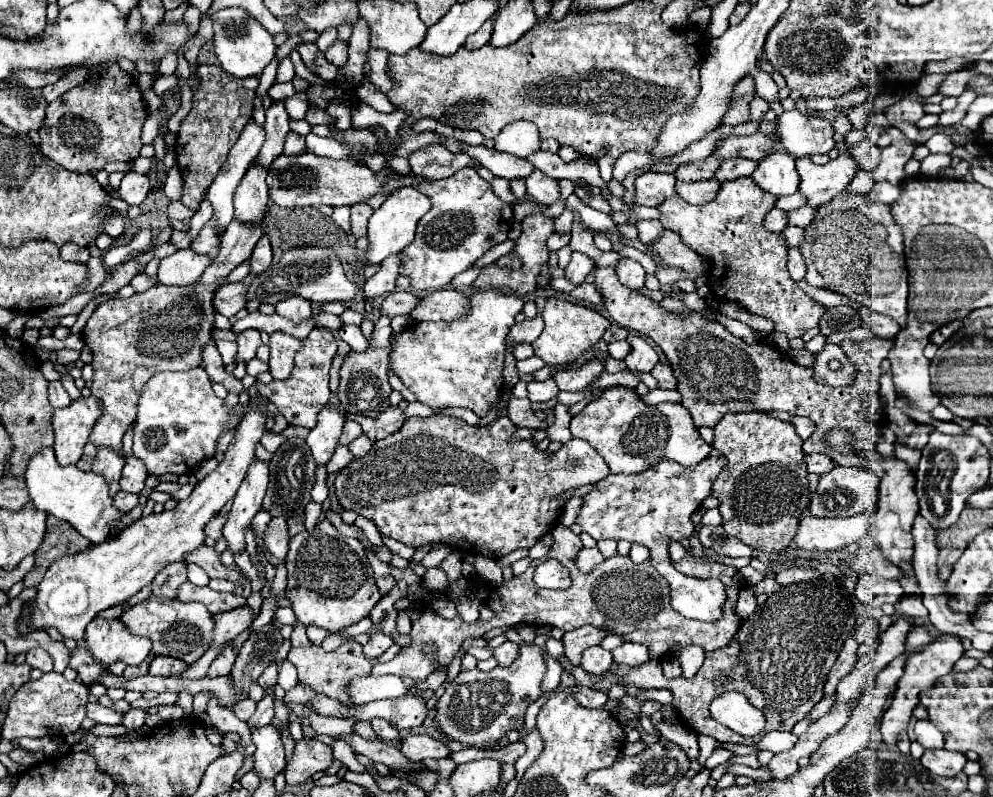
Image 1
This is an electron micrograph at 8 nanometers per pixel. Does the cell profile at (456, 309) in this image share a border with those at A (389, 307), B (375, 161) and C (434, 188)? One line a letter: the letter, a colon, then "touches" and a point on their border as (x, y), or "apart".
A: touches (415, 305)
B: apart
C: touches (433, 290)

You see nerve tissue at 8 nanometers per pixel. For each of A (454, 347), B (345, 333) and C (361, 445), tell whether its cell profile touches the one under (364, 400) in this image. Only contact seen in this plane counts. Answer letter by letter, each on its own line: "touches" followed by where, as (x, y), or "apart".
A: touches (388, 352)
B: touches (361, 350)
C: apart

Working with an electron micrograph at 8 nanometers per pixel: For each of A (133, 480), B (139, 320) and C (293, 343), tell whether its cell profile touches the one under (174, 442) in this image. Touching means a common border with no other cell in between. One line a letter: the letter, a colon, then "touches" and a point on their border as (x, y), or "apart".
A: touches (141, 461)
B: touches (150, 379)
C: apart

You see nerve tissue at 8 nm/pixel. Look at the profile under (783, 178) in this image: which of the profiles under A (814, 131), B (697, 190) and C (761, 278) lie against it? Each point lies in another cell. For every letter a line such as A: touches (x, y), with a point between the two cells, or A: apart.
A: touches (789, 153)
B: apart
C: touches (761, 188)

